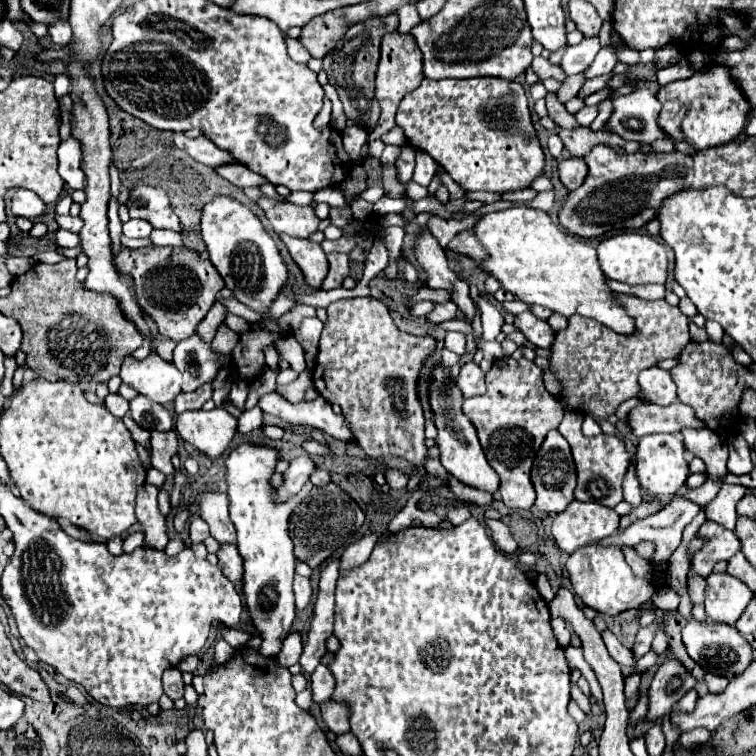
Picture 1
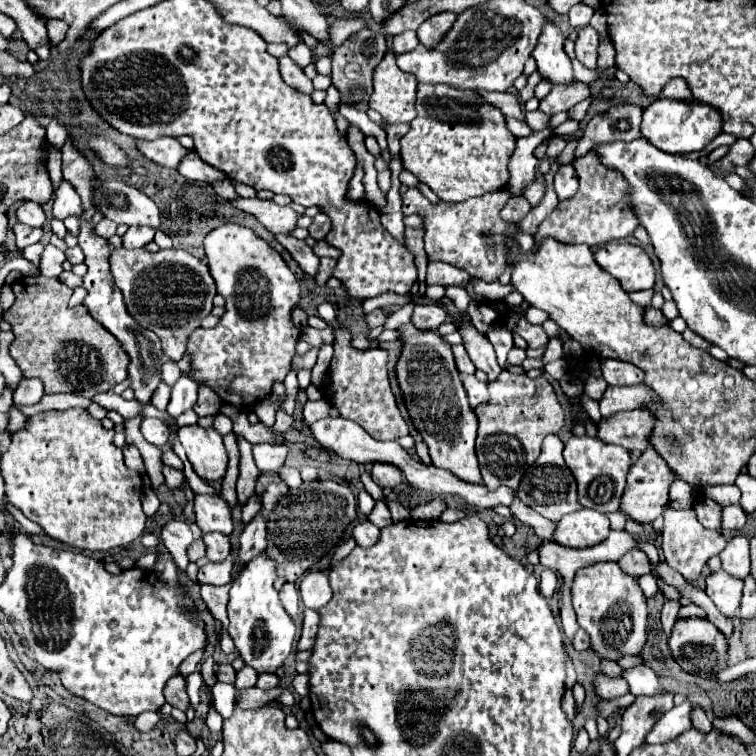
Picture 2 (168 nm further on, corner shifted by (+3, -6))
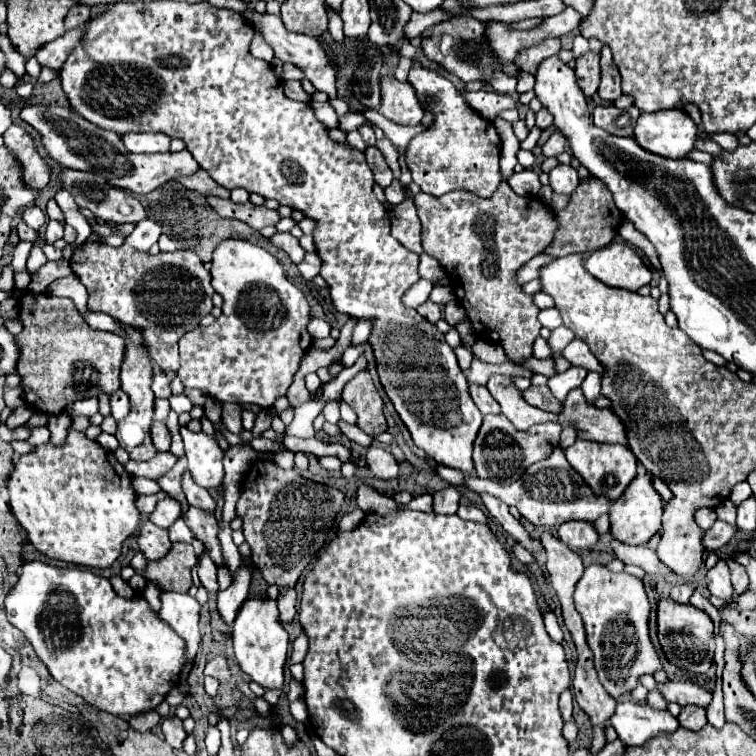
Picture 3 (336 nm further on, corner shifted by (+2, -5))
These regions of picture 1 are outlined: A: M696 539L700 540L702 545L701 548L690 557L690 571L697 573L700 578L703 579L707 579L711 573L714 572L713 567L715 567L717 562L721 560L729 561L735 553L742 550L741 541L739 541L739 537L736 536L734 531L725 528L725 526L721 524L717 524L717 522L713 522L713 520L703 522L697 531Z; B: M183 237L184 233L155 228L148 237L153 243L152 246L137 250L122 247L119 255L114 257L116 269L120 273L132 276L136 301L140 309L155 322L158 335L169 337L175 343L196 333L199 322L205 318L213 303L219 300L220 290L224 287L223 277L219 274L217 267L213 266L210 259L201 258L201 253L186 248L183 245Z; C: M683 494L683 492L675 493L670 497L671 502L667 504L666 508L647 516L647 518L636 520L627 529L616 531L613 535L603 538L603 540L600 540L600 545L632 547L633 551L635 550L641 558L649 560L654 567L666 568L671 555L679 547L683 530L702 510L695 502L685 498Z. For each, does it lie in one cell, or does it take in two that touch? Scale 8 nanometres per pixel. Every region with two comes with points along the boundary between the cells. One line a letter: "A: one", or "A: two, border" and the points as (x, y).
A: one
B: two, border (153, 245), (168, 245), (183, 245)
C: two, border (631, 546), (640, 541), (648, 540), (654, 546), (654, 553), (650, 560)

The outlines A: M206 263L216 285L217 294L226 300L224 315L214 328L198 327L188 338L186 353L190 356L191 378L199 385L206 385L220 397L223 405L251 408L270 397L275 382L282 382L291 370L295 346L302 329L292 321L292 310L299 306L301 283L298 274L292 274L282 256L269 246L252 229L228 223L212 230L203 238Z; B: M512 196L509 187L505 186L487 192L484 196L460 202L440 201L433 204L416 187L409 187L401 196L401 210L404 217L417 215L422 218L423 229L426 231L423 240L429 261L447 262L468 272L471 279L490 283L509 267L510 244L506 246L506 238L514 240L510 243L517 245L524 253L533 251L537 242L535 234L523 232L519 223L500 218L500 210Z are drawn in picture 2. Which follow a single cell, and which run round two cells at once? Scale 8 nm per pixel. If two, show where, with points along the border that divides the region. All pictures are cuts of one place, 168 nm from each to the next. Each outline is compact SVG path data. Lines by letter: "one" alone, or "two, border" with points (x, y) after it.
A: one
B: one

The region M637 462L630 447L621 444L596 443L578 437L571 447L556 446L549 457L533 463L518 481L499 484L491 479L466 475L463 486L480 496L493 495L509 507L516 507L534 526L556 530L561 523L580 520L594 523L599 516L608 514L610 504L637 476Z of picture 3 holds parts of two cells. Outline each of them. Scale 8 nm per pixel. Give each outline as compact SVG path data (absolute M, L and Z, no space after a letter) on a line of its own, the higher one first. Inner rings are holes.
M578 437L577 440L564 449L565 458L569 465L577 471L578 475L585 481L586 485L590 487L596 497L604 497L610 503L621 498L621 494L629 486L637 476L637 462L635 454L632 453L630 447L621 444L610 443L596 443Z
M561 446L553 448L549 457L531 464L525 470L524 475L514 483L502 485L491 479L466 475L463 486L480 496L482 494L493 495L509 507L516 507L520 515L534 526L554 531L566 521L580 520L594 523L599 516L608 514L611 504L608 499L596 497L593 491L590 491L590 487L586 485L581 475L578 475L567 462L564 448Z

